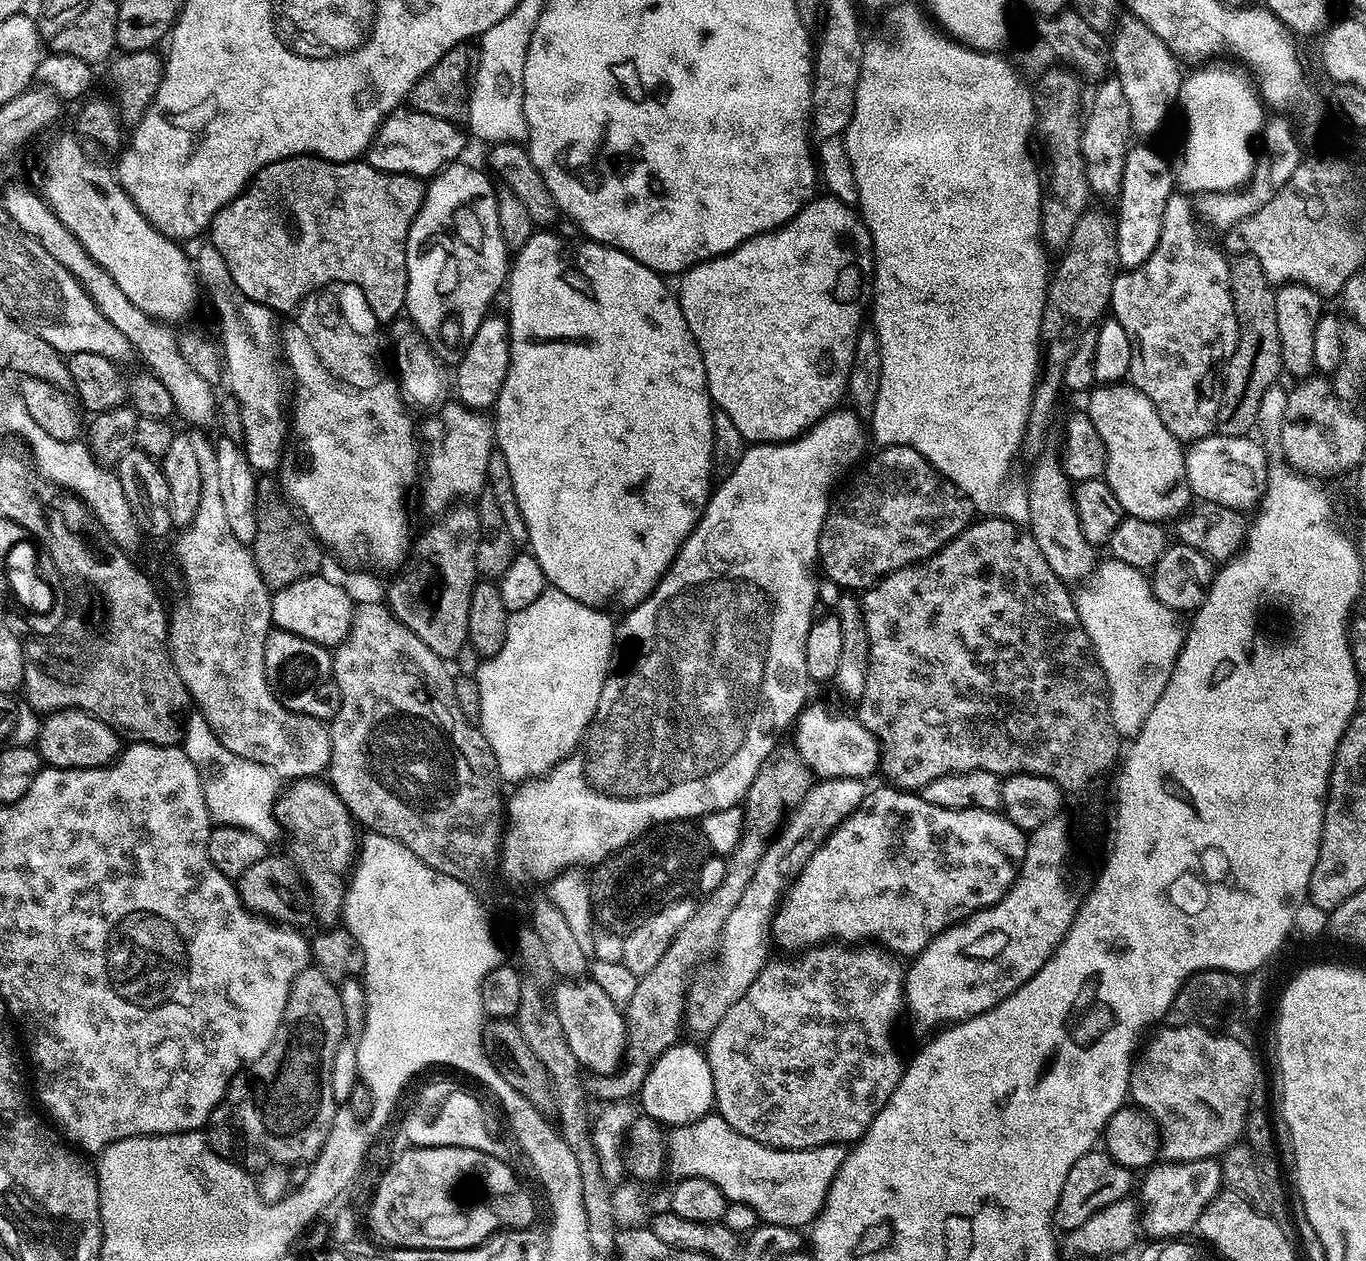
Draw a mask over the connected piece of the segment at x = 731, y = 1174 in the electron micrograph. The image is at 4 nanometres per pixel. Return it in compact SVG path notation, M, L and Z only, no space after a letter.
M709 1114L703 1116L701 1120L695 1120L692 1124L682 1124L671 1129L670 1135L666 1140L666 1168L669 1173L673 1172L673 1177L683 1178L686 1176L697 1176L698 1178L706 1178L710 1182L714 1182L714 1186L718 1186L718 1190L722 1190L722 1194L727 1198L729 1202L735 1202L736 1200L740 1204L745 1204L748 1208L753 1208L761 1217L759 1218L766 1224L777 1224L783 1228L795 1228L797 1230L811 1225L812 1221L820 1215L821 1208L824 1207L824 1199L828 1197L828 1191L832 1185L832 1179L836 1177L838 1170L842 1162L847 1156L847 1149L840 1144L827 1144L826 1146L818 1146L817 1148L767 1148L764 1144L754 1142L750 1138L746 1138L742 1134L738 1134L738 1130L731 1128L727 1122L721 1118L718 1114Z

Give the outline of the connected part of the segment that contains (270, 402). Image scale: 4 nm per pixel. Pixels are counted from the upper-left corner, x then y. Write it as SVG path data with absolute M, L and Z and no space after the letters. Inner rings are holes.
M204 242L204 245L201 246L200 249L197 250L196 256L194 252L194 267L196 269L196 279L199 282L199 285L208 291L208 296L212 299L212 306L216 310L217 314L220 315L220 330L222 332L222 336L224 338L224 344L222 342L222 372L226 377L226 384L228 380L228 384L230 387L230 394L234 398L238 398L238 402L240 403L240 409L242 410L242 430L244 434L244 443L242 445L244 449L244 453L246 454L246 458L250 462L250 466L256 469L257 473L260 474L272 474L277 471L280 467L280 458L284 454L284 449L286 447L286 437L290 432L290 420L286 415L286 400L284 404L284 384L280 381L280 364L282 368L282 360L278 355L278 328L276 332L276 320L277 317L274 315L273 309L266 307L264 304L259 304L258 302L254 302L250 298L246 298L246 294L242 294L242 290L238 290L238 282L234 282L234 278L230 275L230 266L226 266L226 258L222 258L222 254L220 251L216 249L215 246L210 242Z

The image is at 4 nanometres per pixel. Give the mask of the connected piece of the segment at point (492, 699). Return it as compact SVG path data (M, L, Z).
M551 586L546 587L543 594L535 598L530 606L521 612L514 612L509 615L506 642L502 646L502 650L498 650L496 656L485 659L475 674L478 690L481 691L481 710L478 717L478 727L483 732L486 742L490 742L490 750L494 750L494 758L500 771L501 781L523 782L533 776L541 776L550 771L559 760L565 760L568 755L580 747L584 739L584 732L588 729L588 724L596 713L598 698L602 694L604 681L610 675L608 663L611 665L614 660L614 620L611 620L608 615L607 611L586 606Z

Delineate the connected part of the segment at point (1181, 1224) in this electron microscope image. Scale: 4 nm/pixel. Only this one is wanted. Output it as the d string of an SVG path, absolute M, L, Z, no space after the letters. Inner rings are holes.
M1215 1159L1157 1162L1143 1176L1144 1185L1138 1195L1138 1224L1143 1235L1145 1232L1156 1242L1183 1237L1183 1232L1191 1233L1202 1210L1222 1188L1220 1166Z

